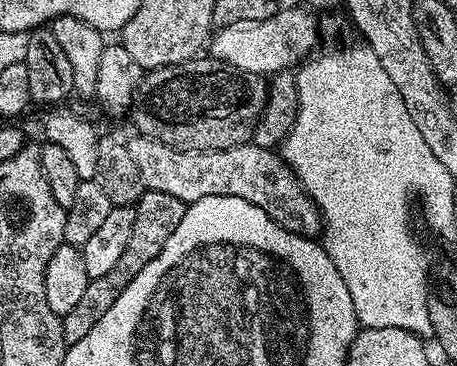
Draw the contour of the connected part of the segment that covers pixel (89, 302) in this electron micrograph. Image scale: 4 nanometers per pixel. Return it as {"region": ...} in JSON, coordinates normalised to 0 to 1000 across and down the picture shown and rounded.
{"region":[[[319,516],[313,525],[311,541],[298,555],[298,609],[289,609],[289,645],[280,650],[271,697],[263,697],[245,740],[217,757],[199,757],[193,787],[166,825],[166,839],[158,839],[149,861],[133,866],[147,945],[175,937],[175,926],[184,926],[184,915],[193,915],[193,904],[201,904],[212,877],[245,842],[245,828],[263,817],[263,795],[271,795],[271,784],[280,784],[280,773],[289,773],[289,762],[298,762],[298,751],[306,751],[306,740],[315,740],[315,730],[324,730],[324,719],[333,719],[333,708],[341,708],[341,697],[359,686],[359,664],[368,664],[376,631],[385,631],[394,612],[394,598],[403,598],[407,566],[409,552],[385,544],[385,533],[359,533],[359,522],[339,516]]]}

